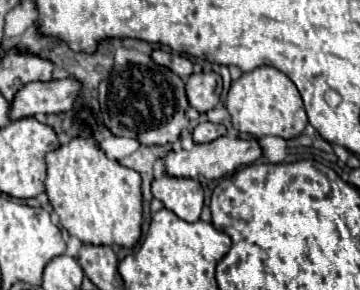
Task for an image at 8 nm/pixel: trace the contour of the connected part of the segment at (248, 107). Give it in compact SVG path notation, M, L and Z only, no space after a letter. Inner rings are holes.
M260 66L248 74L242 74L236 82L232 82L226 96L226 108L234 128L254 138L272 134L290 140L300 136L308 124L298 88L286 74L282 74L272 66Z

